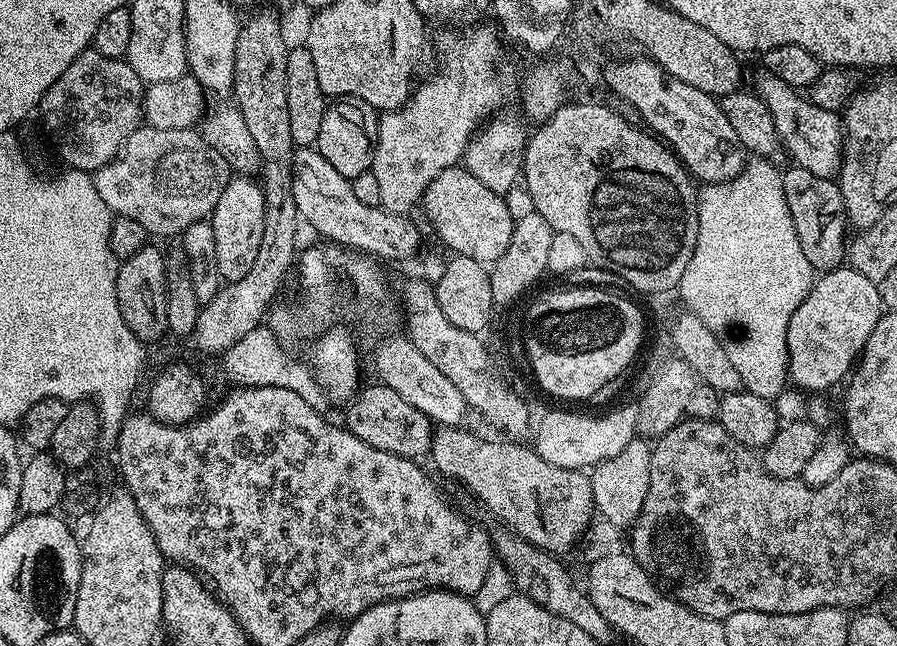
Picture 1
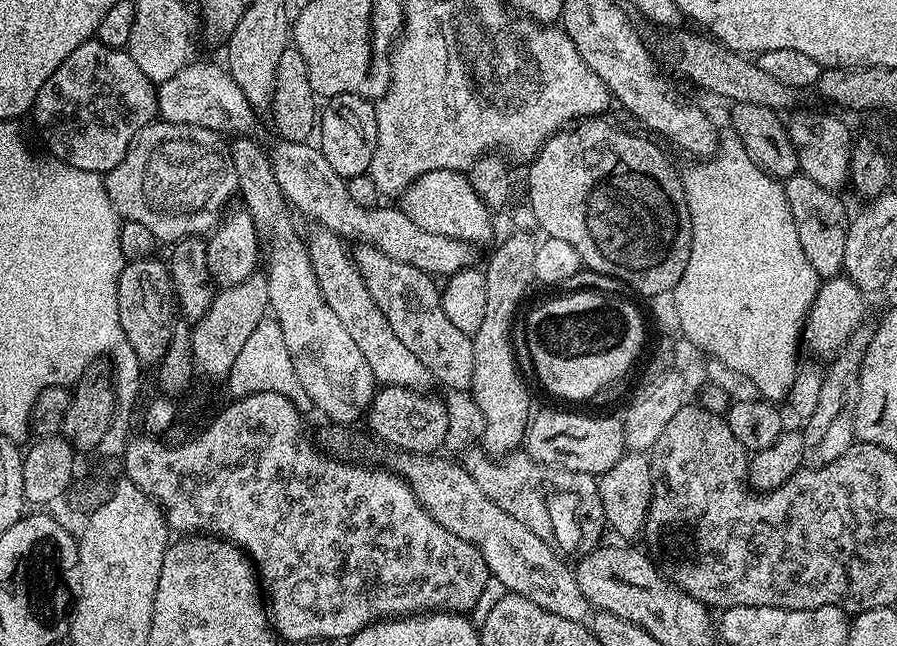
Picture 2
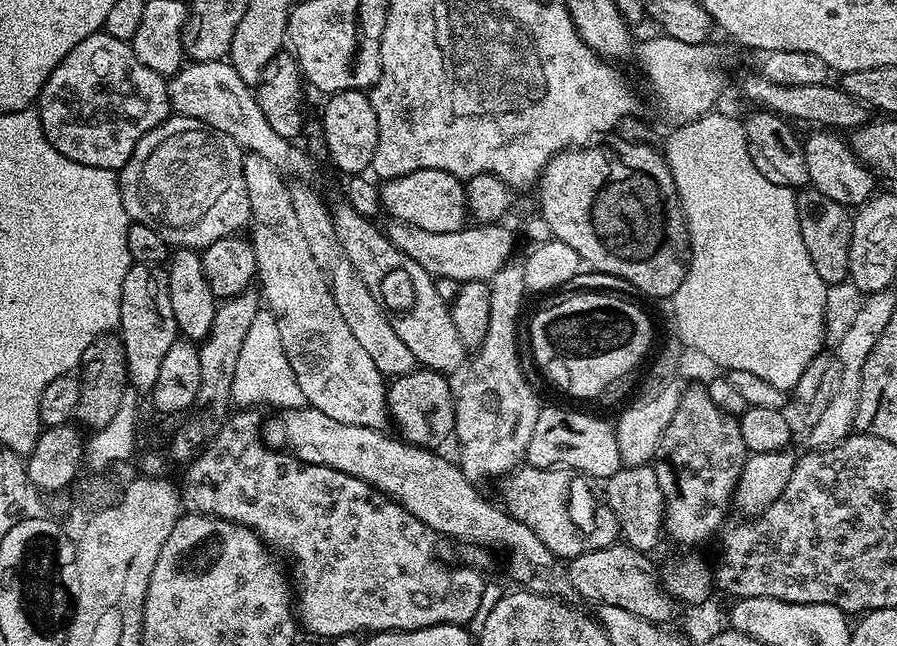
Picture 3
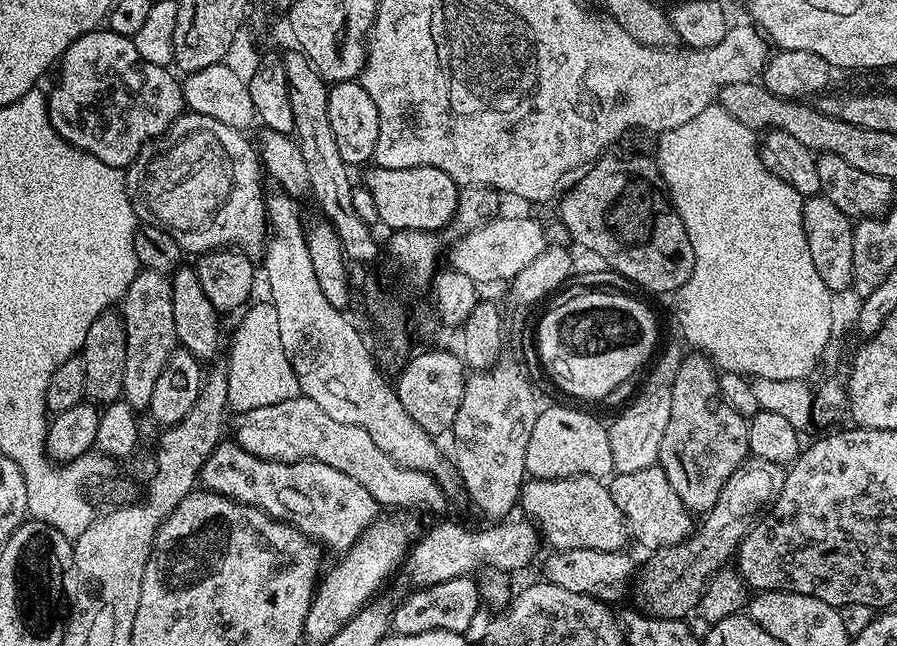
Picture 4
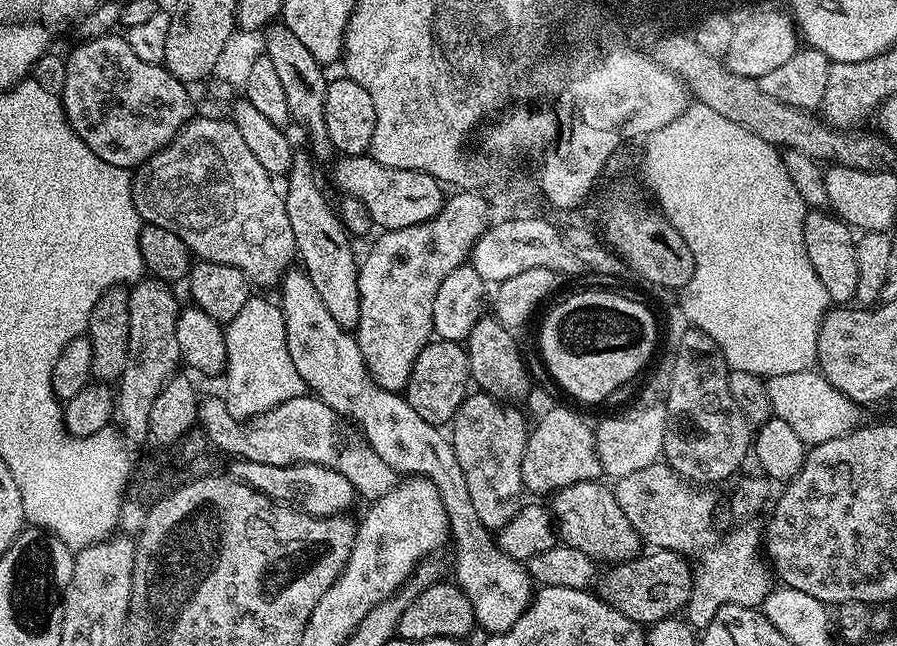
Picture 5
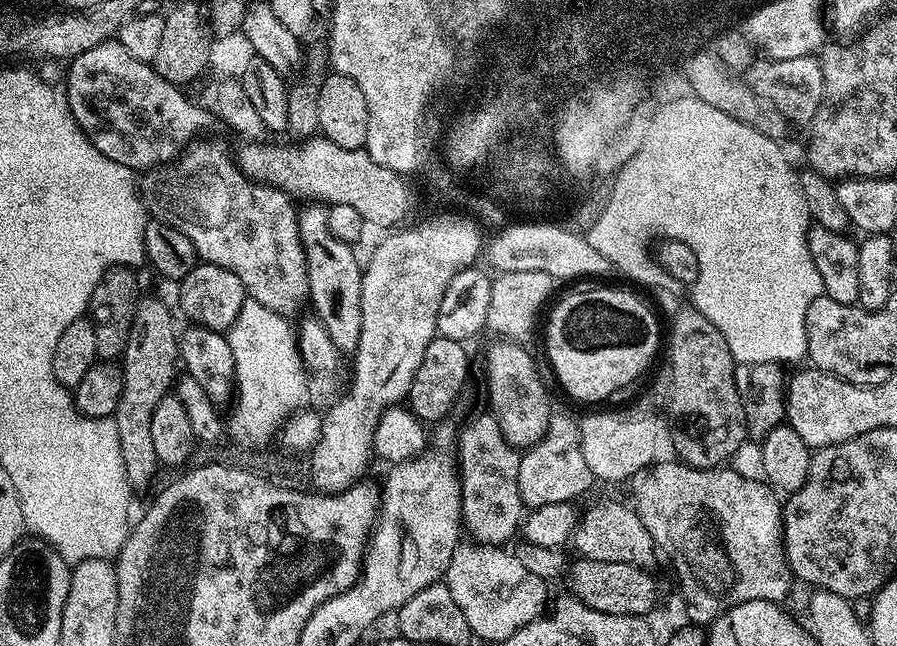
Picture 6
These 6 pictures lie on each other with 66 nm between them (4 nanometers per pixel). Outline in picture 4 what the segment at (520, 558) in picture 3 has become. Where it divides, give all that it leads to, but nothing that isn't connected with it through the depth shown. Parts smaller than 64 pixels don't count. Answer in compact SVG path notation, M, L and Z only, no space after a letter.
M303 394L286 398L286 402L274 402L274 406L258 406L255 410L239 413L235 419L235 443L258 458L277 460L283 464L296 464L299 460L317 460L319 464L334 466L334 470L342 470L342 474L347 474L349 478L354 478L354 482L359 482L370 493L370 498L374 498L377 504L388 510L425 508L428 512L440 512L444 507L449 507L448 497L440 489L440 483L429 472L414 470L394 462L394 458L390 458L386 450L380 450L374 438L370 438L370 434L362 430L362 426L350 426L350 422L337 422L336 419L330 418L330 414L322 411L322 406L318 406L318 402L306 398Z

